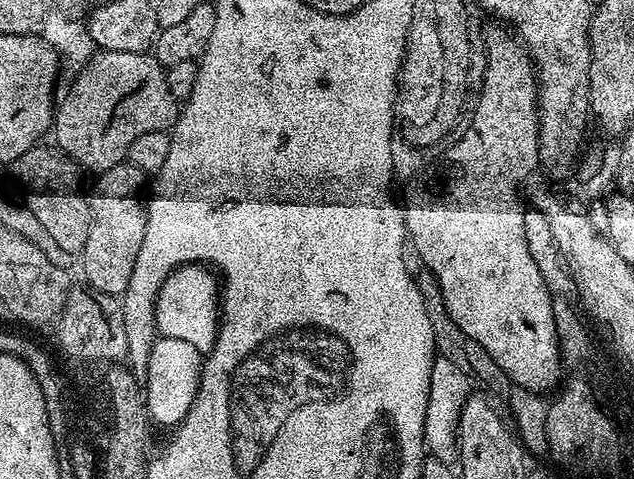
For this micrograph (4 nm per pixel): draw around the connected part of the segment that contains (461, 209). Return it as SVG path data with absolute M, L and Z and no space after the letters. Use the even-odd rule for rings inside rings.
M495 25L496 27L487 28L483 36L483 55L485 57L485 77L482 86L479 88L480 100L474 103L471 108L471 118L467 120L467 127L462 133L458 142L445 149L444 154L429 167L416 175L415 178L407 184L408 196L402 199L404 208L404 224L408 234L413 234L416 239L416 245L423 252L424 259L431 263L433 267L433 278L436 278L442 293L442 301L446 305L446 313L454 325L467 339L478 341L486 353L498 363L498 368L502 369L504 379L511 381L515 386L524 387L531 393L544 393L548 391L556 382L561 382L560 369L562 370L562 352L559 345L559 339L555 331L555 309L554 296L548 291L546 281L543 280L542 273L538 271L538 266L534 265L534 257L530 257L530 248L526 245L526 225L524 224L524 212L526 210L525 200L522 198L522 188L525 186L524 178L533 170L537 170L540 162L540 108L538 106L538 84L536 73L531 55L528 54L523 43L516 38L515 34L507 26Z

